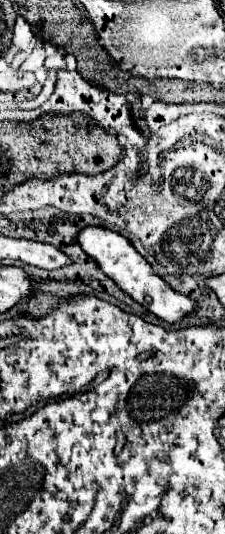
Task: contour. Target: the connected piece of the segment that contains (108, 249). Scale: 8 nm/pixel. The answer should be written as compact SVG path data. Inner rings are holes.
M91 226L79 232L79 244L81 248L93 258L97 260L97 264L101 266L101 270L125 292L129 294L135 302L139 302L141 306L145 306L149 312L153 312L157 318L175 324L181 322L185 316L193 314L197 310L197 304L187 298L185 294L175 292L161 276L157 276L151 268L151 264L133 248L133 244L123 238L121 234L107 230L107 228L99 228L99 226Z

